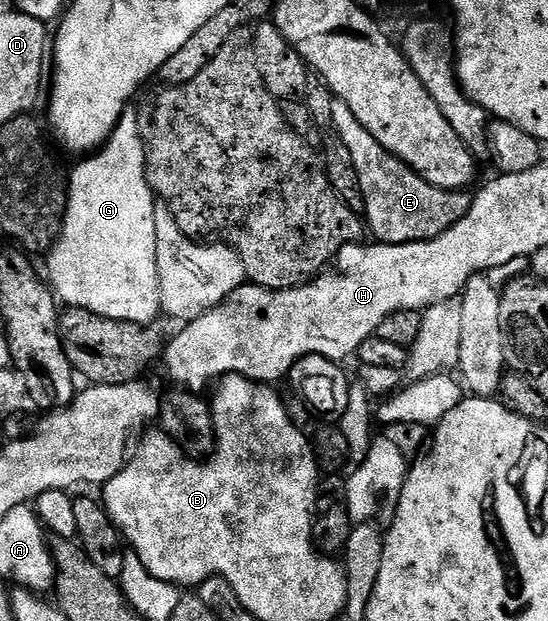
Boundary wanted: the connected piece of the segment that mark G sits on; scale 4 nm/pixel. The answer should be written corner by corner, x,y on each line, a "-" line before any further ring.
125,113
118,121
113,135
96,152
82,157
68,175
69,207
65,223
56,244
47,255
47,282
54,295
66,307
90,310
104,318
137,322
141,326
156,323
161,314
159,276
155,256
155,195
145,175
145,141
141,139
138,115

